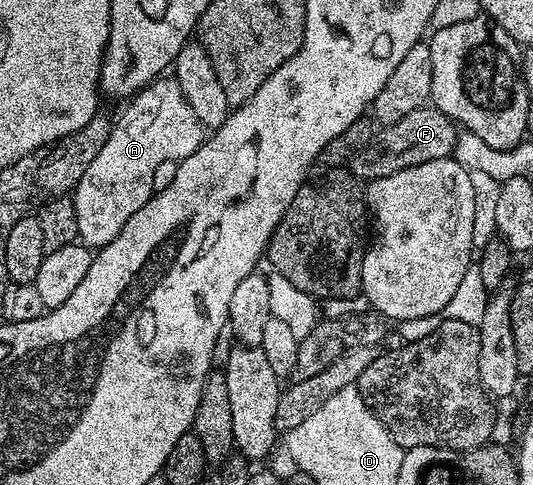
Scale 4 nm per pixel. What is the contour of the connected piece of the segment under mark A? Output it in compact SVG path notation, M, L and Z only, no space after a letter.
M175 77L155 78L143 90L136 91L125 106L128 107L121 112L120 119L115 119L106 144L102 144L102 152L98 152L98 156L90 160L90 168L82 172L82 180L78 180L71 195L74 212L78 216L79 241L89 248L99 248L114 240L114 236L122 232L126 220L130 220L130 216L134 216L134 212L138 212L142 204L152 199L154 171L164 158L179 160L190 156L190 152L200 147L206 137L206 128L194 116L194 110L190 108L186 96L182 96L182 88L176 83Z

